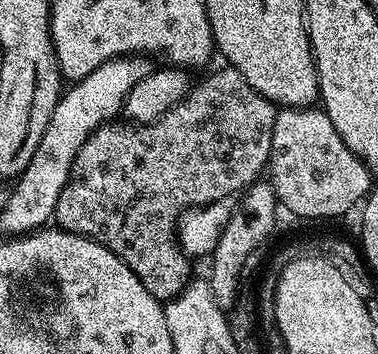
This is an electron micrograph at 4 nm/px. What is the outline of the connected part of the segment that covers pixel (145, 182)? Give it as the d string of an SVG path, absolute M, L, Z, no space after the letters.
M222 66L219 72L212 73L207 80L202 80L199 84L197 81L190 91L186 93L183 100L178 104L173 104L156 122L151 124L135 124L133 122L121 122L122 124L118 124L119 122L107 122L88 137L84 142L84 146L80 146L80 150L74 159L74 165L70 171L68 182L64 186L64 190L60 190L60 200L56 202L53 223L66 232L75 232L81 236L88 236L90 239L100 242L100 246L112 250L112 254L120 257L128 266L128 270L132 270L132 274L136 274L136 278L140 278L140 282L144 282L144 290L148 290L148 294L152 294L157 300L169 302L174 297L179 296L192 279L192 273L190 273L191 257L183 252L176 235L178 220L186 209L198 208L203 204L216 202L225 196L234 196L241 193L261 177L258 176L261 172L263 175L264 169L270 162L272 126L276 122L277 113L278 108L273 102L268 98L264 98L256 90L252 90L252 86L248 86L248 82L244 82L244 78L236 69Z

